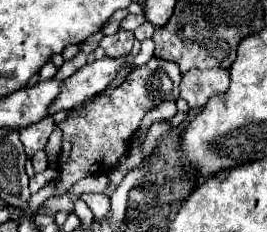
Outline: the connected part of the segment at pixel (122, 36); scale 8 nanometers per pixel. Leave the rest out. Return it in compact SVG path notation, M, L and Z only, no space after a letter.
M119 29L115 35L111 35L111 37L103 37L103 39L99 41L99 47L105 49L107 57L111 57L111 59L119 59L119 57L123 57L123 55L127 55L127 53L131 51L133 41L135 41L135 37L133 37L131 31L123 31L123 29Z

